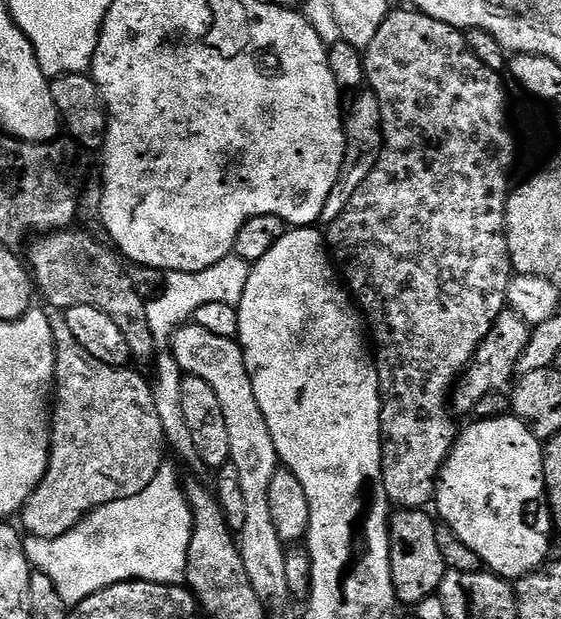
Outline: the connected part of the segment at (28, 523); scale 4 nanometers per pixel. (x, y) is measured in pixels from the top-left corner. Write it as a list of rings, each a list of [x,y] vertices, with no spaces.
[[[51,314],[50,324],[52,325],[52,333],[54,334],[54,387],[56,388],[52,395],[50,464],[46,470],[46,475],[40,481],[40,485],[31,493],[20,512],[20,520],[22,519],[22,523],[20,522],[21,530],[26,535],[35,535],[36,537],[44,537],[45,539],[55,539],[64,533],[68,533],[78,522],[86,518],[97,507],[103,507],[112,501],[124,501],[128,497],[136,497],[136,493],[148,489],[148,485],[152,485],[152,477],[156,477],[156,473],[162,468],[162,464],[168,455],[164,429],[160,425],[160,413],[156,413],[154,393],[148,379],[146,383],[145,377],[137,375],[134,371],[130,371],[131,368],[129,366],[113,367],[112,365],[104,365],[104,361],[96,361],[96,357],[92,357],[92,353],[88,353],[82,348],[80,341],[76,341],[76,337],[72,337],[72,333],[66,324],[65,314]]]

